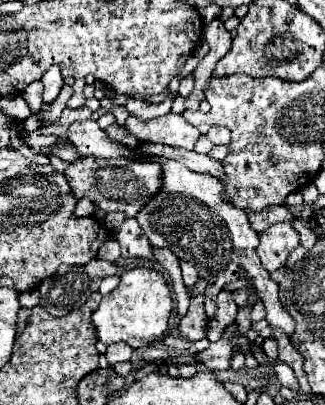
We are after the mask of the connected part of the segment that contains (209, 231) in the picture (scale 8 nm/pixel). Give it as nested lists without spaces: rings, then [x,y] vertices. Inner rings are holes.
[[[87,119],[87,121],[75,121],[69,129],[69,139],[77,147],[81,155],[93,155],[93,157],[125,157],[133,161],[151,161],[161,167],[161,187],[159,191],[151,197],[151,201],[135,215],[137,223],[145,231],[147,239],[155,247],[165,247],[179,261],[185,261],[193,265],[199,271],[199,277],[209,281],[209,289],[205,291],[205,311],[207,317],[213,319],[217,305],[215,299],[219,291],[233,281],[233,271],[237,267],[243,267],[249,277],[255,283],[257,297],[265,305],[265,319],[271,327],[281,329],[289,339],[295,331],[295,319],[285,311],[285,307],[279,301],[279,289],[277,283],[271,279],[271,275],[263,269],[255,247],[259,241],[259,235],[249,227],[247,215],[243,209],[235,207],[229,199],[223,197],[225,193],[225,183],[217,177],[211,175],[201,175],[189,171],[185,165],[179,165],[177,161],[171,161],[167,157],[157,157],[157,155],[141,155],[137,149],[129,149],[117,141],[113,141],[105,129],[97,125],[97,121]]]

